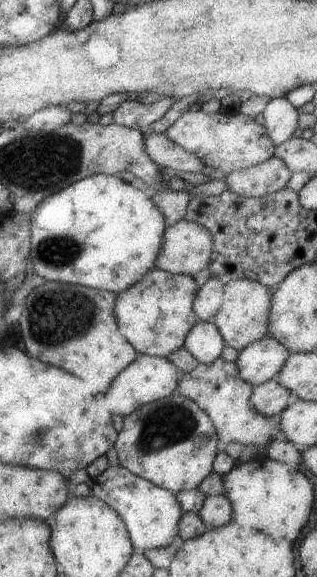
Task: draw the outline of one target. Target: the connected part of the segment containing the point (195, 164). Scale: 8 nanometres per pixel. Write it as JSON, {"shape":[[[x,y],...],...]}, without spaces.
{"shape":[[[165,132],[144,133],[144,148],[149,157],[160,167],[197,173],[205,166],[197,155],[185,151],[180,145],[171,141]]]}

